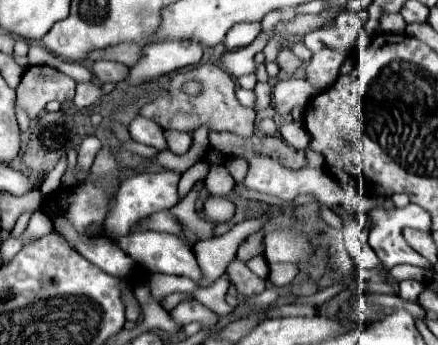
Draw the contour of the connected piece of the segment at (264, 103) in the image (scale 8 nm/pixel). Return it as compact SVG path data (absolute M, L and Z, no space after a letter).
M258 83L254 87L254 93L256 93L256 103L254 103L254 109L256 111L262 111L270 105L270 95L272 95L272 87L268 83Z

